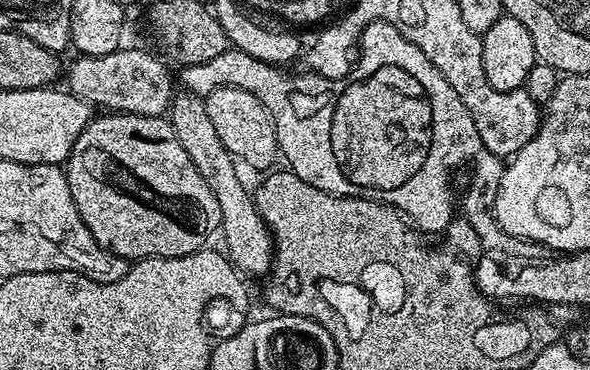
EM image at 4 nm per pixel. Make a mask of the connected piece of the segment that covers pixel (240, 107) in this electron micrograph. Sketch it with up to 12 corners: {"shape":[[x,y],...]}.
{"shape":[[220,87],[204,100],[220,143],[243,166],[279,160],[256,95]]}

